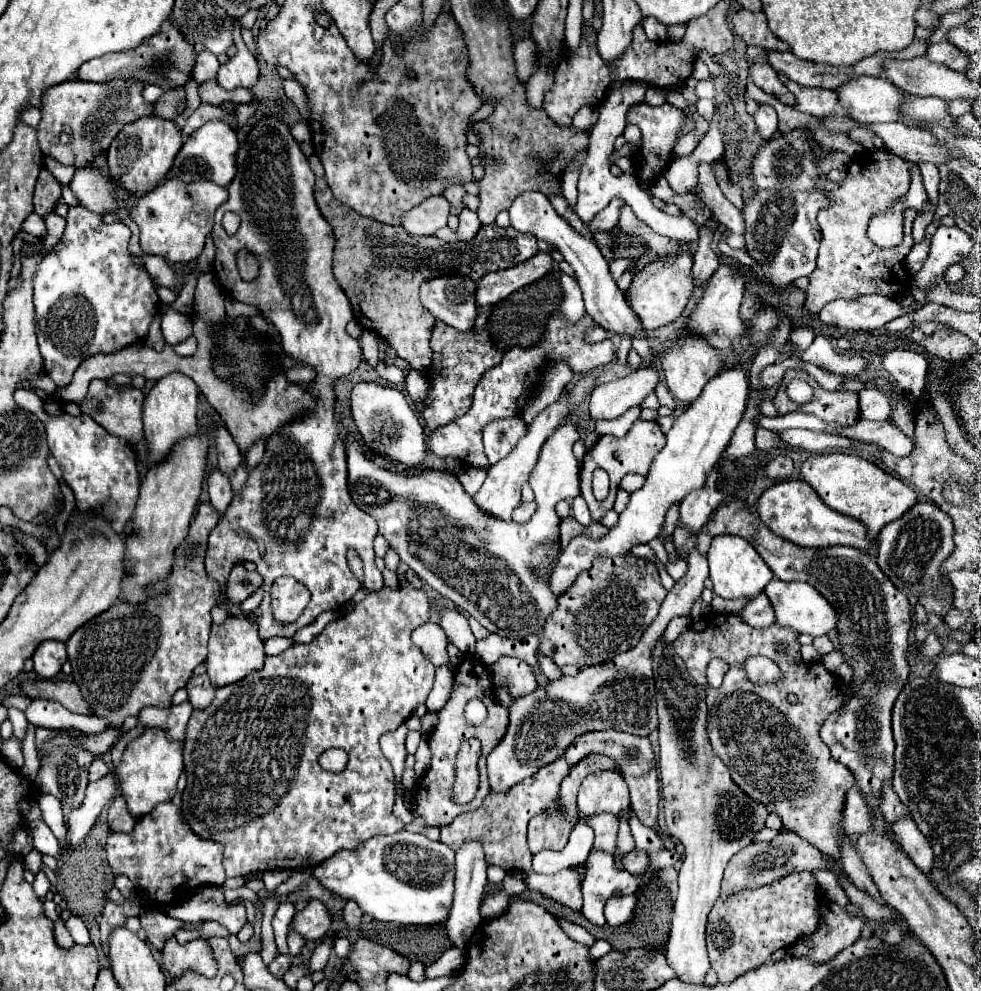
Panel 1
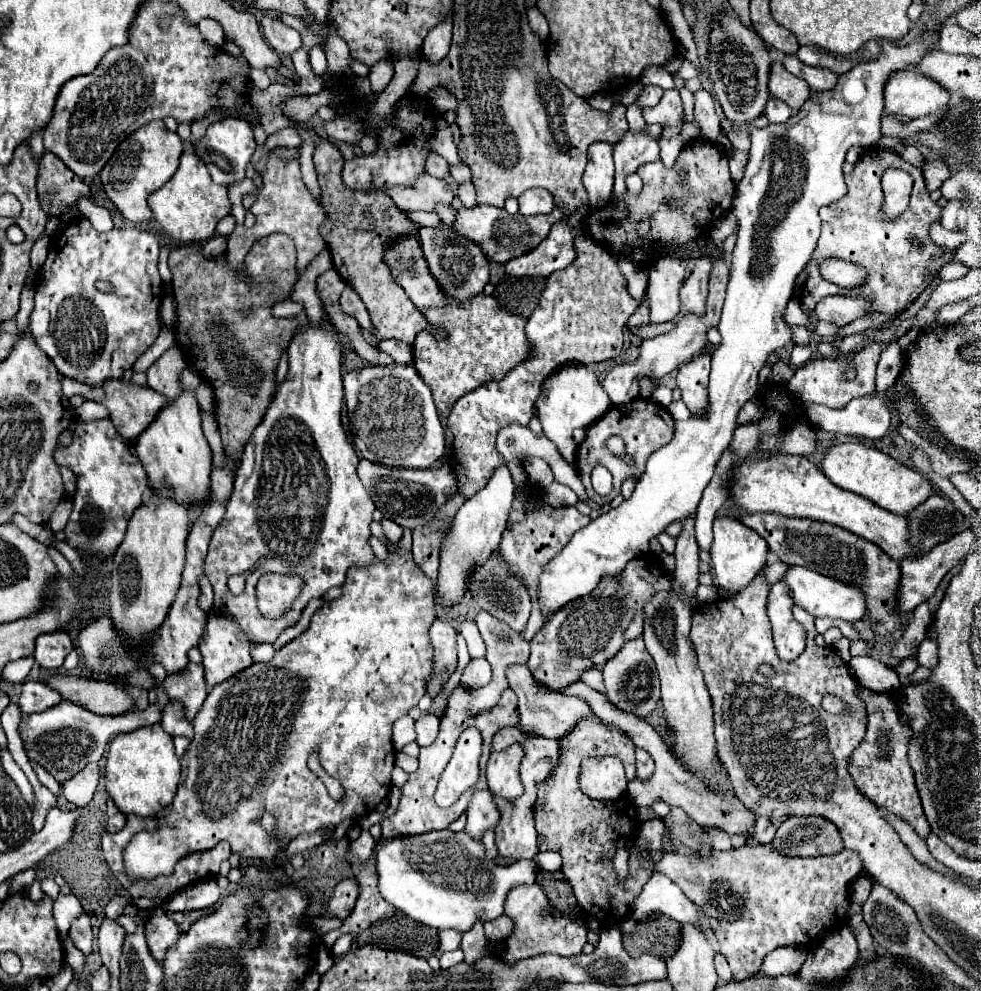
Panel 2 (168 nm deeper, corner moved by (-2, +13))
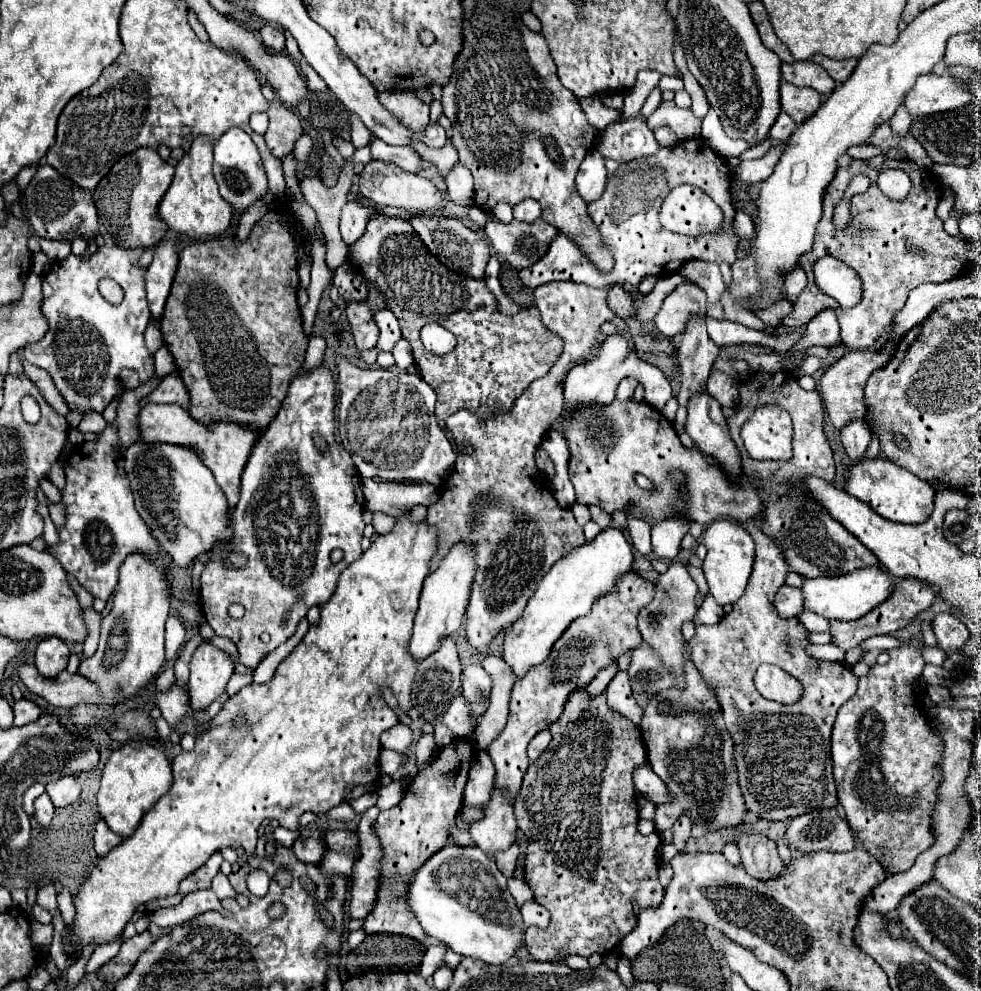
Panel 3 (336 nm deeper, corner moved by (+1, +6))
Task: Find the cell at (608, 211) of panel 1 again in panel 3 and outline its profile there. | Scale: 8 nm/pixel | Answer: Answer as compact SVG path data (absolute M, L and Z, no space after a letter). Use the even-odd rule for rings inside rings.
M635 116L609 124L597 142L597 150L605 158L623 164L643 156L653 156L659 150L659 142L655 140L653 131L647 128L645 120Z

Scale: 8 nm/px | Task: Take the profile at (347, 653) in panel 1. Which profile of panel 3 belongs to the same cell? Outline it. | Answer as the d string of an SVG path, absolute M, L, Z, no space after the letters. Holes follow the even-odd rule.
M409 514L403 516L401 520L397 520L393 532L389 532L389 534L379 536L377 540L373 540L371 546L361 554L361 558L357 558L353 564L349 564L341 572L335 594L329 598L329 602L325 602L321 606L321 618L319 618L319 622L309 626L307 636L279 664L279 668L277 668L275 676L271 678L271 682L267 682L267 684L249 684L249 686L241 688L235 696L229 696L223 702L221 710L211 720L209 728L197 736L195 748L189 750L189 752L181 752L179 756L175 756L175 760L173 760L173 788L155 804L153 810L149 810L145 814L145 818L141 820L141 824L137 826L137 830L127 840L123 840L117 848L113 848L105 858L99 860L99 864L93 868L93 872L87 878L87 882L79 888L77 896L73 898L75 908L77 908L77 916L75 916L75 922L73 922L71 930L63 938L63 946L65 946L65 952L67 954L79 952L85 944L91 944L91 942L93 944L103 944L103 942L115 940L123 932L125 924L131 920L131 916L133 916L133 912L137 910L139 904L145 904L145 902L149 902L153 898L161 898L161 896L175 894L177 888L179 888L179 880L183 880L185 876L189 876L191 872L195 872L199 866L203 866L213 852L229 846L229 848L241 848L245 854L253 856L255 854L255 844L257 844L257 830L259 830L259 824L265 818L275 818L283 828L297 832L301 828L299 826L301 814L305 814L305 812L325 814L333 806L339 806L345 800L347 792L351 792L355 786L375 788L379 784L379 776L381 776L381 770L379 770L381 742L379 742L379 736L381 736L381 732L385 732L391 726L399 724L397 712L383 698L383 688L389 688L393 692L393 696L397 698L399 708L405 714L413 708L413 704L411 704L411 684L413 684L413 676L417 672L419 660L415 660L411 656L409 642L411 642L411 634L413 634L413 618L415 618L415 612L417 612L419 592L421 592L421 586L423 586L425 576L429 574L429 560L431 560L433 550L437 550L437 540L435 540L435 530L431 526L427 526L425 522L413 524L409 520Z

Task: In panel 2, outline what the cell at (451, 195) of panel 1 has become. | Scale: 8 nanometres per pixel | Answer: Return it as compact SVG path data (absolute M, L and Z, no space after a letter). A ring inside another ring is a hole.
M430 153L428 155L428 161L426 161L426 167L424 169L426 169L426 173L436 175L438 179L444 179L448 175L448 163L438 153Z

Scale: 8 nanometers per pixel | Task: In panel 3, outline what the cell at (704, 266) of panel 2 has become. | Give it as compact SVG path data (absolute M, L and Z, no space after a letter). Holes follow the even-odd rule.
M691 316L691 320L679 336L677 352L683 380L677 400L681 406L685 406L691 398L691 392L705 390L711 366L719 356L719 346L713 344L707 336L705 316Z

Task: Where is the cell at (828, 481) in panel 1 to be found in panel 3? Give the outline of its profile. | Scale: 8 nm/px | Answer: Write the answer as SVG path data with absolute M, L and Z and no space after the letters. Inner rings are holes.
M863 458L857 464L851 464L849 476L843 480L843 488L847 494L859 498L869 508L873 508L879 516L893 522L919 524L925 522L925 518L929 518L929 514L933 512L935 490L931 488L931 484L919 480L915 474L893 464L891 460Z

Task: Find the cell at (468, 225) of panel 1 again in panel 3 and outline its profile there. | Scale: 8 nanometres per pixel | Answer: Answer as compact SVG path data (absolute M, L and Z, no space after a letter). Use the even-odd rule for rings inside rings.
M455 164L453 170L449 172L449 176L445 178L445 184L447 184L449 198L453 202L457 202L459 206L471 204L471 200L473 200L473 176L465 166Z

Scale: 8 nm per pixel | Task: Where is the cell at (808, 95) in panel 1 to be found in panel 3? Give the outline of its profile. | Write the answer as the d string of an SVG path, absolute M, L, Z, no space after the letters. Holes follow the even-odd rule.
M809 60L805 62L791 62L791 64L781 64L783 78L795 86L809 86L815 88L819 94L827 94L835 88L833 78L827 76L827 72Z

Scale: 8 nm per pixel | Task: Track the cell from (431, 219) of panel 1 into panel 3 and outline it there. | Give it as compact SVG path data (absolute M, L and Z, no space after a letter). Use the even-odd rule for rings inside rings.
M371 160L365 164L361 176L359 176L359 192L373 200L377 206L391 206L391 208L405 208L405 210L417 210L417 212L427 212L433 214L443 208L443 192L427 178L409 174L401 170L393 162L383 162L383 160Z

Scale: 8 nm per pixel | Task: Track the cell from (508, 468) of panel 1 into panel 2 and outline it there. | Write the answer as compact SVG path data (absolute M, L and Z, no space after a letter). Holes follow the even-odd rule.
M498 467L490 483L458 509L448 535L442 541L440 571L434 587L434 593L440 597L444 607L460 603L460 599L468 591L468 577L474 573L476 567L484 565L492 551L498 549L502 531L506 529L512 501L514 501L514 481L510 477L510 471L506 467Z

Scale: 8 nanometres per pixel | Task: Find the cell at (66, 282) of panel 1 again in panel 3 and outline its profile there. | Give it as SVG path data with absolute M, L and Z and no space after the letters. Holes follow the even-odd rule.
M103 244L97 248L95 254L87 256L87 258L69 254L67 258L63 258L59 262L51 262L49 272L43 276L41 314L47 318L49 330L39 342L27 344L23 348L23 356L31 364L37 364L39 368L45 368L51 374L57 390L63 394L69 408L75 408L79 412L87 412L87 410L103 412L103 408L113 400L113 396L121 388L117 380L121 380L125 384L125 388L137 388L141 382L149 380L149 376L155 372L153 358L149 356L145 342L143 342L143 332L151 318L149 304L145 298L147 268L139 266L137 256L141 256L139 250L123 248L119 244ZM101 278L113 278L123 288L125 298L119 306L97 306L97 282Z

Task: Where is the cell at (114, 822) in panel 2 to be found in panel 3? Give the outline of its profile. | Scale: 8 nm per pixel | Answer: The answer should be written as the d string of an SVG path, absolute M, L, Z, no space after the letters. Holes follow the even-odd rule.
M101 820L101 822L97 824L97 828L95 828L93 840L95 840L95 852L97 852L99 856L105 856L105 854L107 854L109 850L113 850L123 838L121 838L119 834L111 832L111 828L105 824L105 820Z

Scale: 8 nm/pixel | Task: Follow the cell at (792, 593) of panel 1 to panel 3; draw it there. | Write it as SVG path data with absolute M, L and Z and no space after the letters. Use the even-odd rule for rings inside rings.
M861 568L853 574L839 578L805 578L801 592L805 598L805 610L815 612L827 620L857 620L881 604L891 592L889 574L883 568Z

